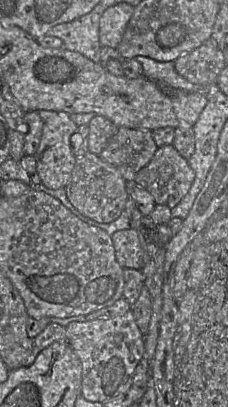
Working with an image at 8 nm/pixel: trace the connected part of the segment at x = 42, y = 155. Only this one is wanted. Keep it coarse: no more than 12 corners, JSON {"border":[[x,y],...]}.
{"border":[[66,112],[43,121],[34,154],[41,184],[65,188],[76,162]]}

